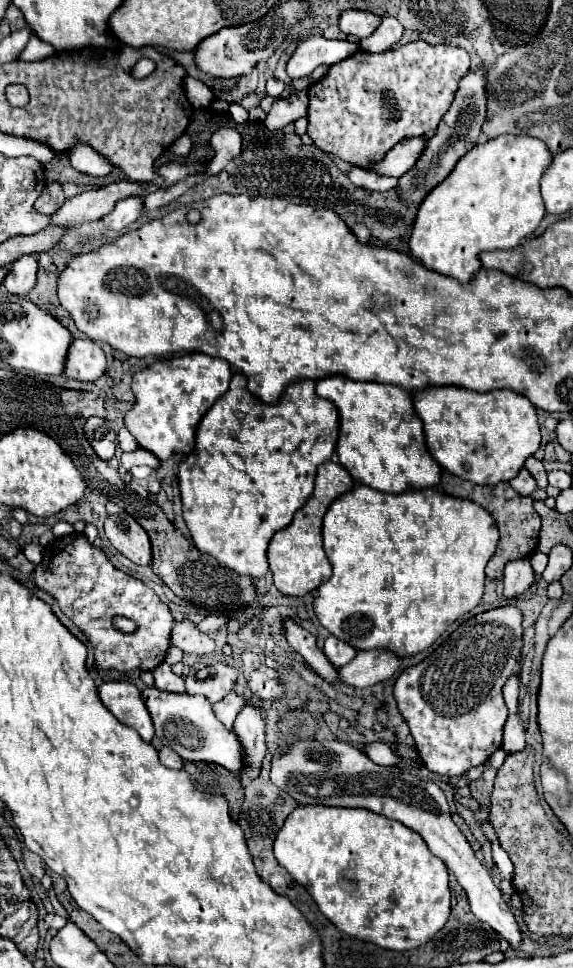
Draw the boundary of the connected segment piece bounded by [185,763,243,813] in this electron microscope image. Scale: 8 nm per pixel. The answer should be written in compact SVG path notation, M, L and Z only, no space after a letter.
M185 763L185 771L191 775L191 781L197 789L211 795L223 795L227 797L233 813L241 811L243 785L235 773L215 763Z

